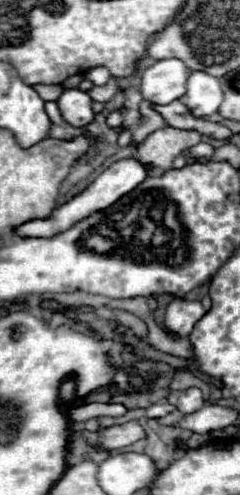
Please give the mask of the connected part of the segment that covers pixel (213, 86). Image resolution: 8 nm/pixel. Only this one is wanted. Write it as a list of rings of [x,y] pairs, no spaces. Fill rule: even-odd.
[[[192,71],[186,83],[184,99],[186,99],[186,107],[194,117],[208,117],[216,113],[222,103],[220,79],[204,71]]]

